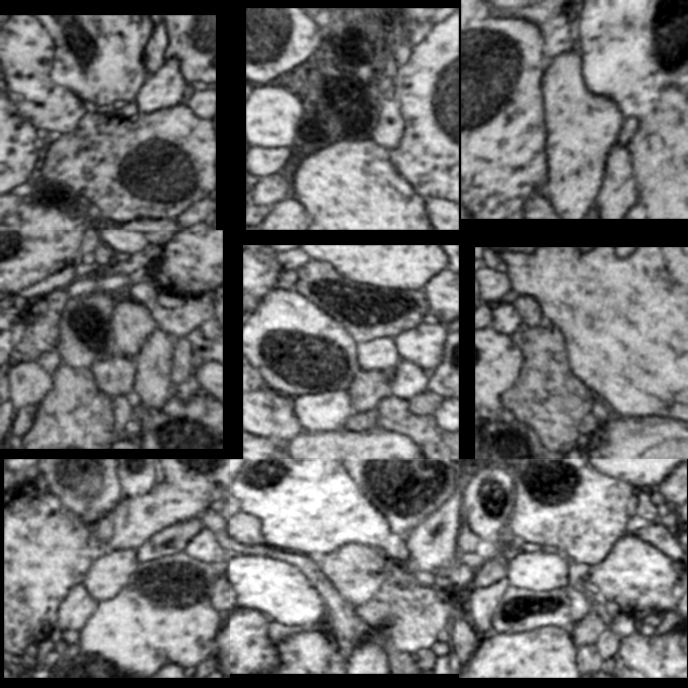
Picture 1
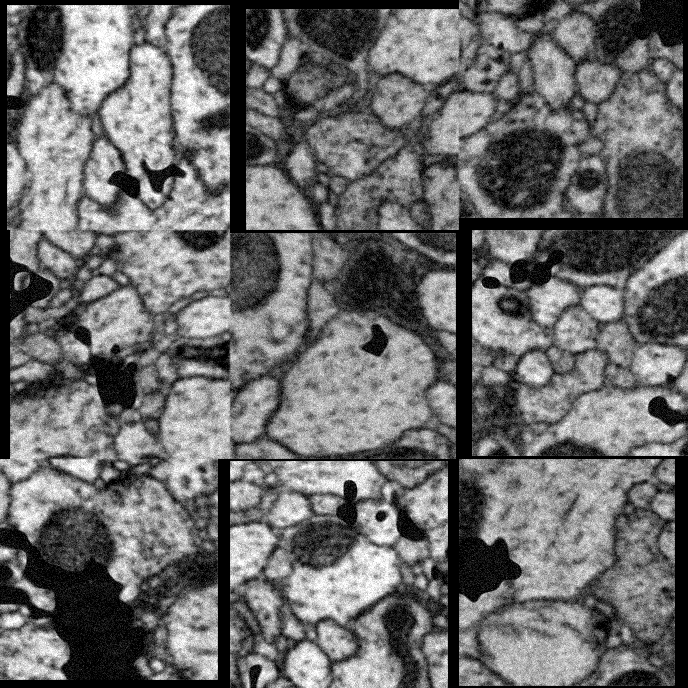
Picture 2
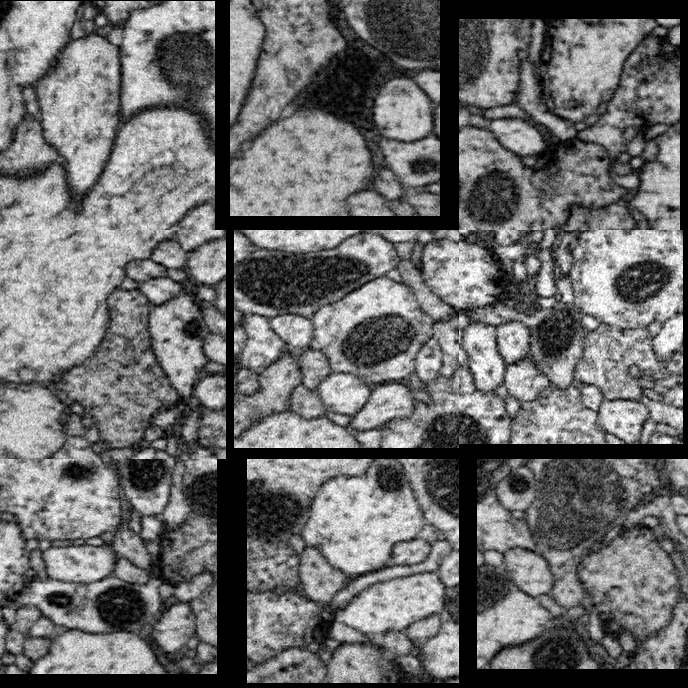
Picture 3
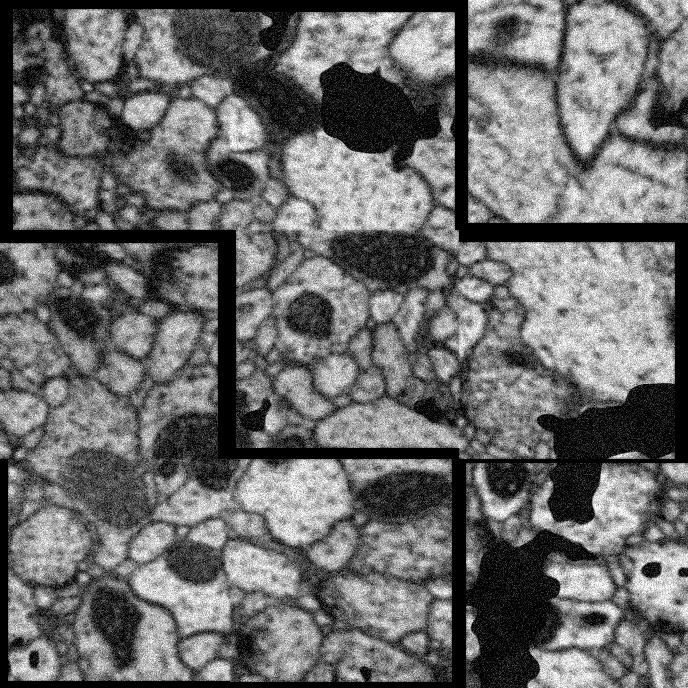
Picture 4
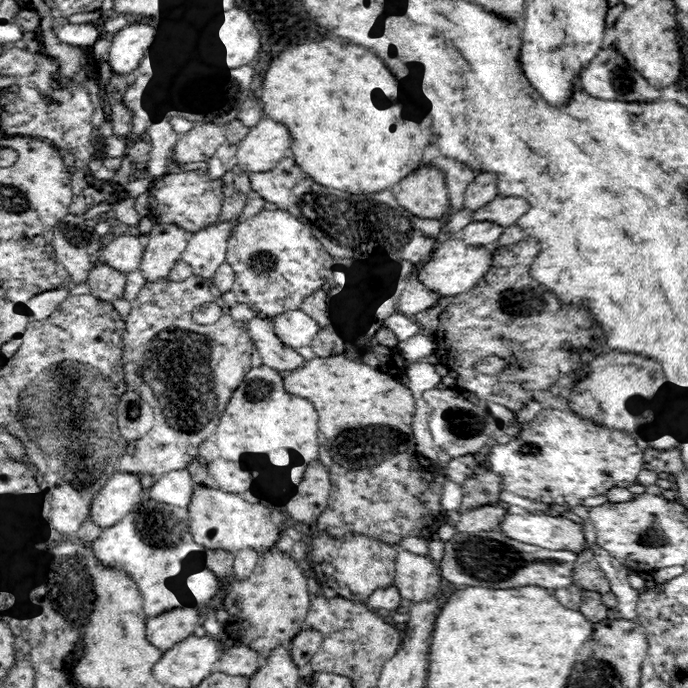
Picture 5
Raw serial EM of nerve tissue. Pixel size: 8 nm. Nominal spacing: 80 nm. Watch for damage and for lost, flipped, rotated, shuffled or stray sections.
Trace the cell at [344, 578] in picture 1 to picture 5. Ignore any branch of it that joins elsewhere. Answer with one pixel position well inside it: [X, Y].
[311, 497]

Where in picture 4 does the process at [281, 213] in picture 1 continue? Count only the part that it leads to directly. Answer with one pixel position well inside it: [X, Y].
[298, 219]

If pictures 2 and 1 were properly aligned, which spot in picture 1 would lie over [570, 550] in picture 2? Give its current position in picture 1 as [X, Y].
[612, 362]

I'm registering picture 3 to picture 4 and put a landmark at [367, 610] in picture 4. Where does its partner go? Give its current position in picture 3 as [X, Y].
[283, 631]

